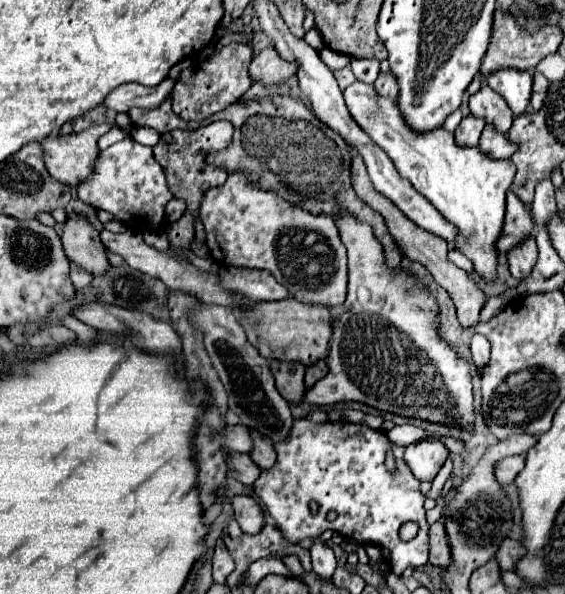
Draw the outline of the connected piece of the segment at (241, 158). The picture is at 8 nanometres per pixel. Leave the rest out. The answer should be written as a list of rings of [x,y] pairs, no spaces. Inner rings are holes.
[[[271,95],[267,99],[257,101],[237,101],[229,105],[227,109],[215,113],[211,119],[205,119],[201,123],[187,123],[181,121],[171,113],[171,97],[167,97],[157,109],[139,109],[133,107],[127,111],[131,125],[137,127],[151,127],[159,133],[171,131],[171,129],[199,129],[203,125],[209,125],[219,119],[227,119],[233,123],[233,141],[223,151],[213,151],[207,155],[207,161],[213,165],[225,167],[231,171],[249,171],[257,173],[261,177],[263,189],[275,189],[279,197],[291,201],[293,205],[303,207],[311,213],[329,213],[335,217],[337,209],[347,209],[353,213],[359,221],[365,221],[373,227],[375,237],[381,241],[387,257],[387,265],[399,265],[401,253],[391,241],[391,235],[387,231],[387,225],[383,217],[377,215],[377,211],[369,209],[365,201],[361,201],[353,187],[351,187],[351,151],[349,145],[343,141],[341,135],[337,135],[331,127],[321,123],[311,109],[303,105],[299,97],[291,95]]]

